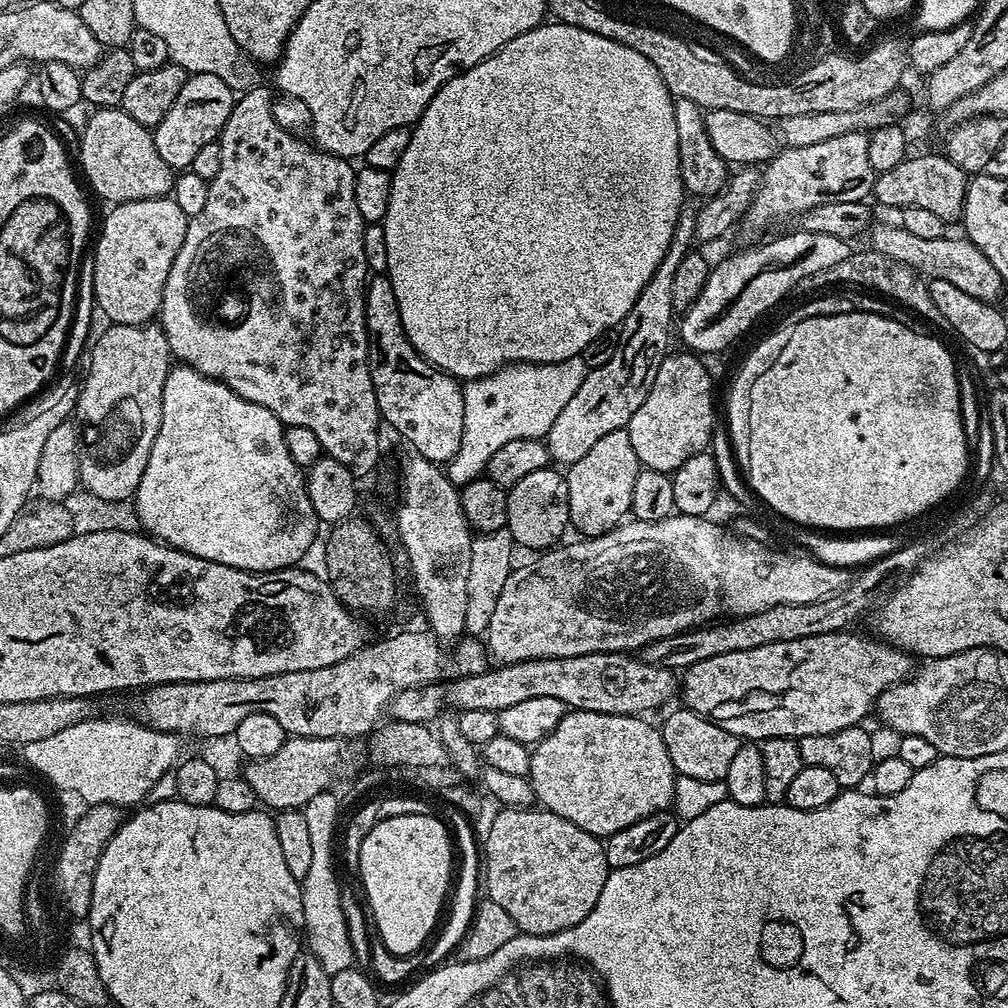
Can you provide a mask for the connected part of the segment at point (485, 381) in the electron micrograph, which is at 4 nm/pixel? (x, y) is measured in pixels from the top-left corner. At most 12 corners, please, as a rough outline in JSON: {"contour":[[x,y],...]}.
{"contour":[[583,355],[506,364],[463,385],[457,486],[506,442],[547,437]]}

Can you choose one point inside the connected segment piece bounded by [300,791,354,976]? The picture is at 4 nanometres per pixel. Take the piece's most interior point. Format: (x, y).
(325, 931)

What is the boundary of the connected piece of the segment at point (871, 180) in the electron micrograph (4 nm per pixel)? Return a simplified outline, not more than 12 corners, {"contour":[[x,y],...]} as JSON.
{"contour":[[863,132],[785,147],[746,224],[872,196]]}

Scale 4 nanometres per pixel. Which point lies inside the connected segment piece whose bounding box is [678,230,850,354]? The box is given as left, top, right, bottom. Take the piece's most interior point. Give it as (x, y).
(741, 288)

